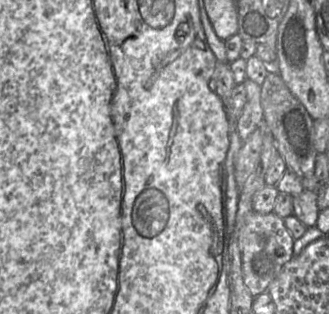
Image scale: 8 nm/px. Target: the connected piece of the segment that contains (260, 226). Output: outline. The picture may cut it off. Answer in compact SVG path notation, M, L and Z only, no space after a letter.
M252 211L247 216L239 233L239 244L243 259L243 280L253 297L266 292L282 267L293 258L294 241L284 219L275 212L259 214Z

